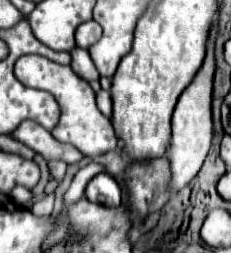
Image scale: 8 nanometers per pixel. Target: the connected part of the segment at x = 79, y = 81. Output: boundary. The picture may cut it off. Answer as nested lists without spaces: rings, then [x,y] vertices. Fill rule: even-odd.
[[[26,55],[16,61],[16,77],[26,85],[34,89],[46,89],[54,95],[54,99],[60,105],[60,121],[56,127],[50,131],[52,137],[60,143],[70,143],[76,149],[80,149],[86,157],[94,159],[98,155],[104,155],[112,149],[116,149],[116,135],[110,125],[110,119],[100,113],[96,107],[96,99],[92,93],[92,87],[86,79],[78,77],[68,65],[58,65],[46,57],[40,55]]]

